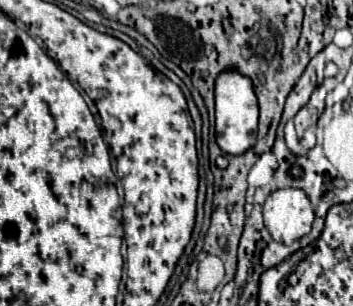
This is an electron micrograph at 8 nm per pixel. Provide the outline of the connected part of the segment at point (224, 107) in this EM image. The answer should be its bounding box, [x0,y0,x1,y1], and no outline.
[214,68,258,156]

